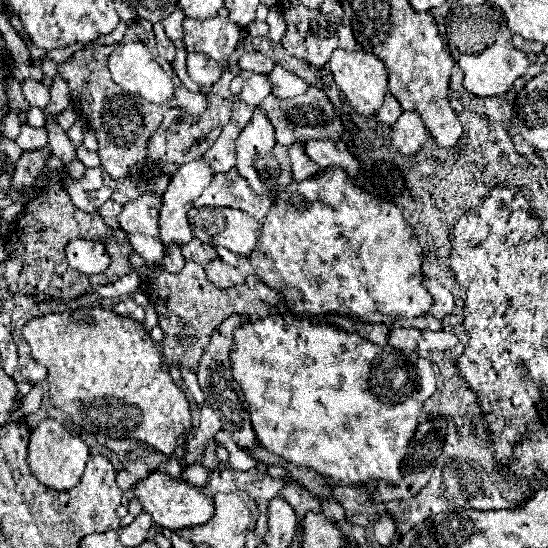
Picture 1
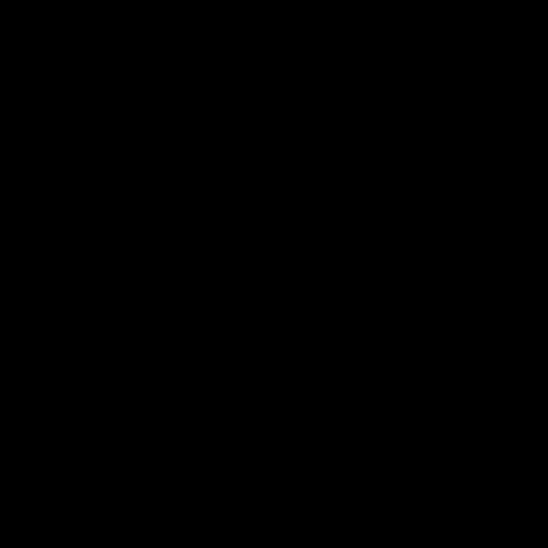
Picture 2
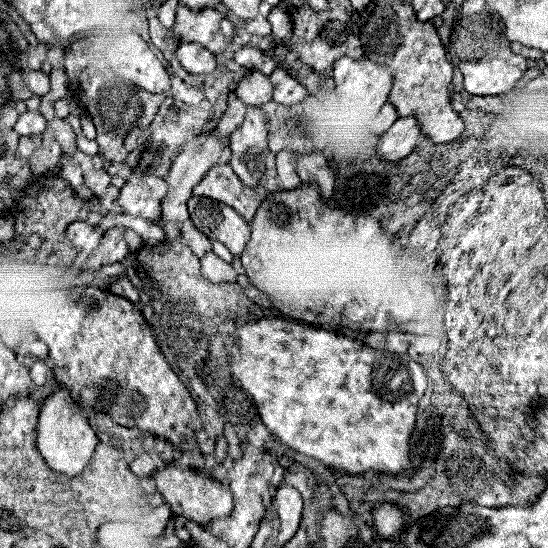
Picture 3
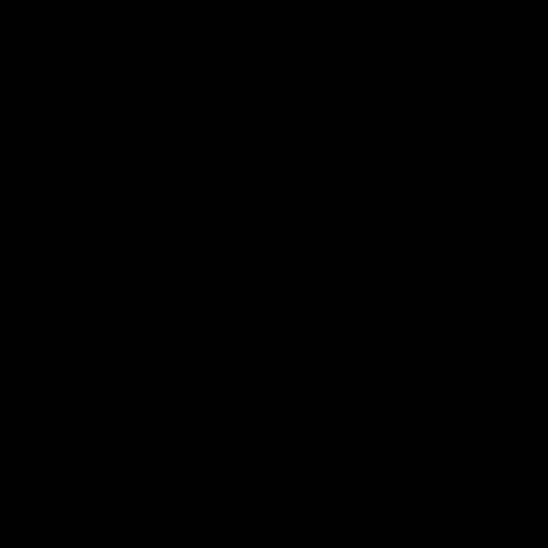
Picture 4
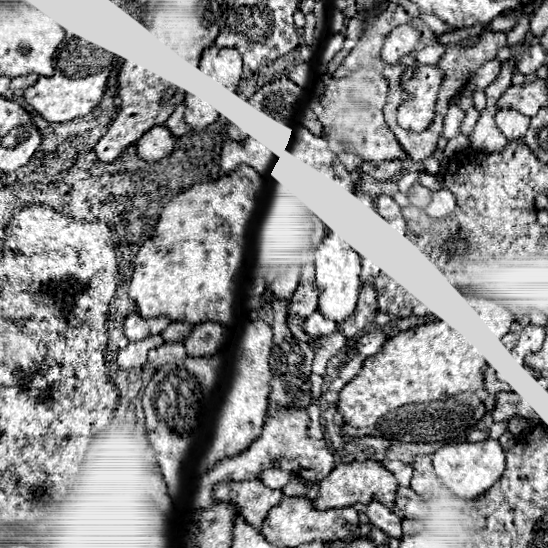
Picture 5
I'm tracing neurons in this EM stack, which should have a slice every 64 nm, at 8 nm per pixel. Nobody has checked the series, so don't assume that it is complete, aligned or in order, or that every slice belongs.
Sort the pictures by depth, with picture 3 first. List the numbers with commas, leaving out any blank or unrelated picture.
3, 1, 5

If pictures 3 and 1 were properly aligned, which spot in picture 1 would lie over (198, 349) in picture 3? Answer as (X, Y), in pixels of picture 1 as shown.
(204, 358)

